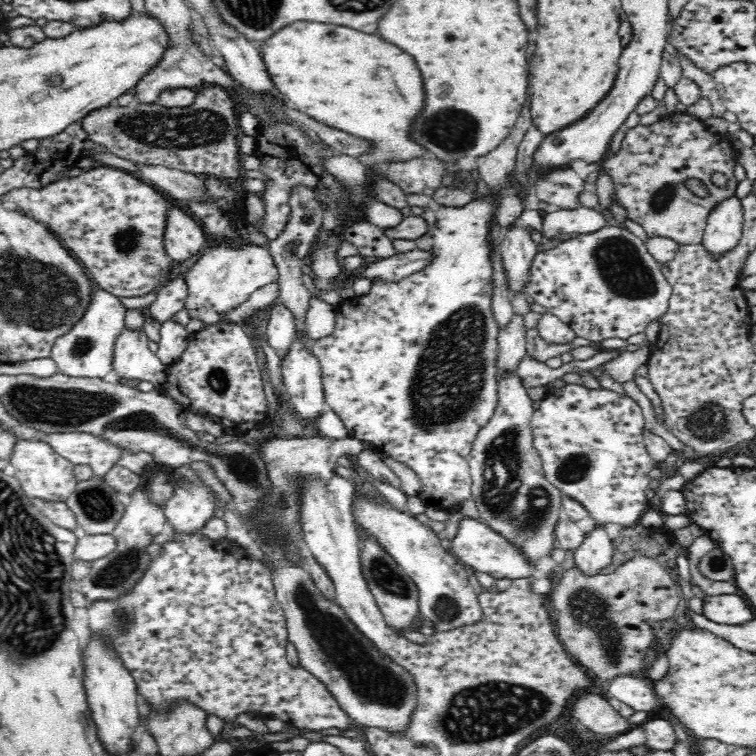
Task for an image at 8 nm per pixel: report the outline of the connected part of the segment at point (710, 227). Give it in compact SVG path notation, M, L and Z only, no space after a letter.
M736 194L720 200L708 214L701 243L714 255L732 250L741 236L743 215L741 199Z

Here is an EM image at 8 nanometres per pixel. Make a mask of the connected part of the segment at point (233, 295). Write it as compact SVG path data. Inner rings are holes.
M237 242L236 244L210 247L188 270L186 285L188 296L185 308L190 318L198 318L204 324L213 325L222 321L222 312L244 302L258 288L278 283L278 265L266 245Z

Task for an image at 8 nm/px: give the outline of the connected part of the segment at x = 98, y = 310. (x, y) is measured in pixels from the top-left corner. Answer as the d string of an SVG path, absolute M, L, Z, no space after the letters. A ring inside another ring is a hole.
M100 288L94 292L93 301L90 302L87 312L80 322L58 337L51 348L50 358L54 361L57 372L70 378L106 378L114 370L114 348L117 334L124 327L126 306L122 304L119 296L110 294Z

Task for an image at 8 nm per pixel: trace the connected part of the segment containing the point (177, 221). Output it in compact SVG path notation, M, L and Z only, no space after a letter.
M172 204L167 208L163 246L171 260L184 262L196 255L208 239L202 224Z

